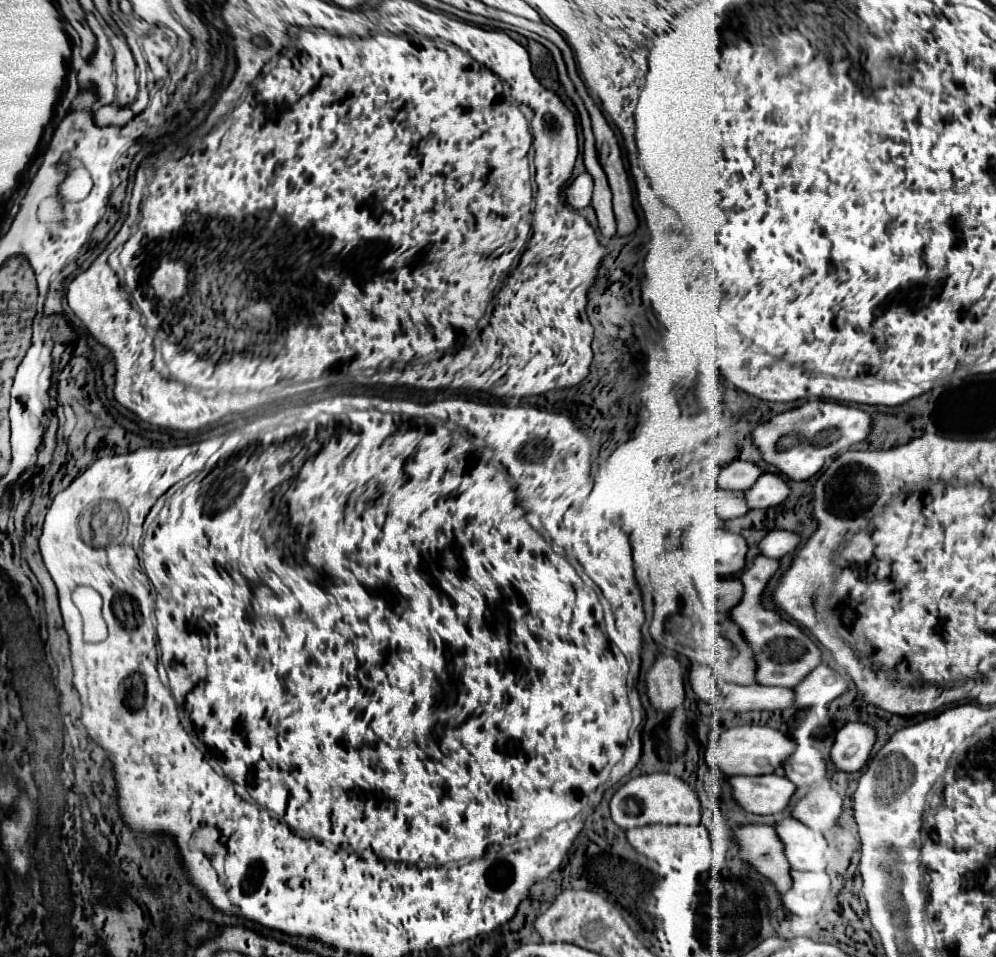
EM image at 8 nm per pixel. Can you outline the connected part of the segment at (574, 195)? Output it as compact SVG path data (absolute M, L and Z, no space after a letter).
M581 173L567 189L565 189L565 199L573 209L583 209L591 203L593 195L593 179L589 173Z

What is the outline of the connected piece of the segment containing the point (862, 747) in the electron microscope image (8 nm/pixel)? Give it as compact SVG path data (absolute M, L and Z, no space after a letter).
M847 723L835 737L829 759L837 771L857 773L865 767L871 747L875 743L875 729L865 723Z

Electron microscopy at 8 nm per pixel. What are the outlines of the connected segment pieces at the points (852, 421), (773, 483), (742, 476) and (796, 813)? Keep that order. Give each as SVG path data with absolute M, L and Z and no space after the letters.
M805 401L801 407L779 413L767 423L759 423L751 431L751 439L761 451L763 461L777 467L783 477L789 481L807 481L821 471L827 459L833 459L851 445L865 441L869 431L871 417L857 407L833 401Z
M765 473L741 493L751 509L769 509L783 503L789 497L789 487L781 475Z
M733 461L725 467L719 469L719 477L717 477L717 487L719 489L745 489L749 487L749 483L753 483L753 479L757 479L763 471L747 461Z
M817 787L797 801L793 807L793 817L815 831L825 831L837 825L841 805L843 799L839 793L835 793L831 787Z

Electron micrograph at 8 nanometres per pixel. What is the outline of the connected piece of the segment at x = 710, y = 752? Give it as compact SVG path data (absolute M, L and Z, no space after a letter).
M739 725L739 727L723 729L717 735L709 735L705 759L707 765L723 777L767 775L767 773L775 773L781 767L783 759L787 759L787 755L793 753L793 749L795 749L793 741L777 729L771 729L767 725Z

